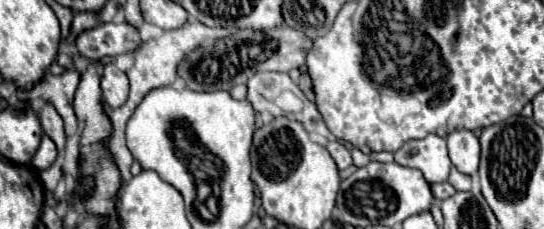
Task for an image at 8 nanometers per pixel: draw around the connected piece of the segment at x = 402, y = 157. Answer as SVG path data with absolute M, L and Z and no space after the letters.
M428 134L422 140L408 140L398 152L394 152L394 160L400 166L418 168L426 182L446 182L452 162L448 158L446 140Z

